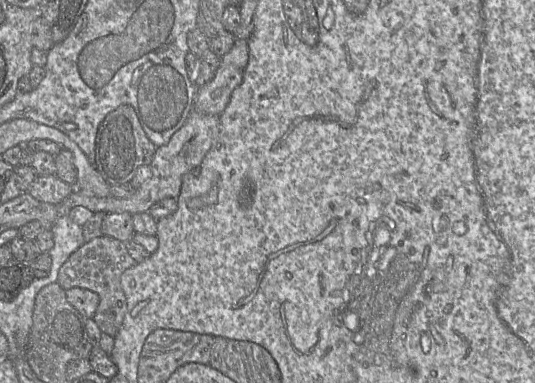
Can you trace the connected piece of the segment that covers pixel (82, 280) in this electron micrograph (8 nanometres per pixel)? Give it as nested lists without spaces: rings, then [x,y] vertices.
[[[102,235],[85,242],[63,263],[56,282],[66,291],[71,288],[83,288],[98,294],[99,303],[93,320],[102,333],[115,337],[127,310],[126,298],[121,286],[122,273],[137,264],[130,256],[123,241]]]

